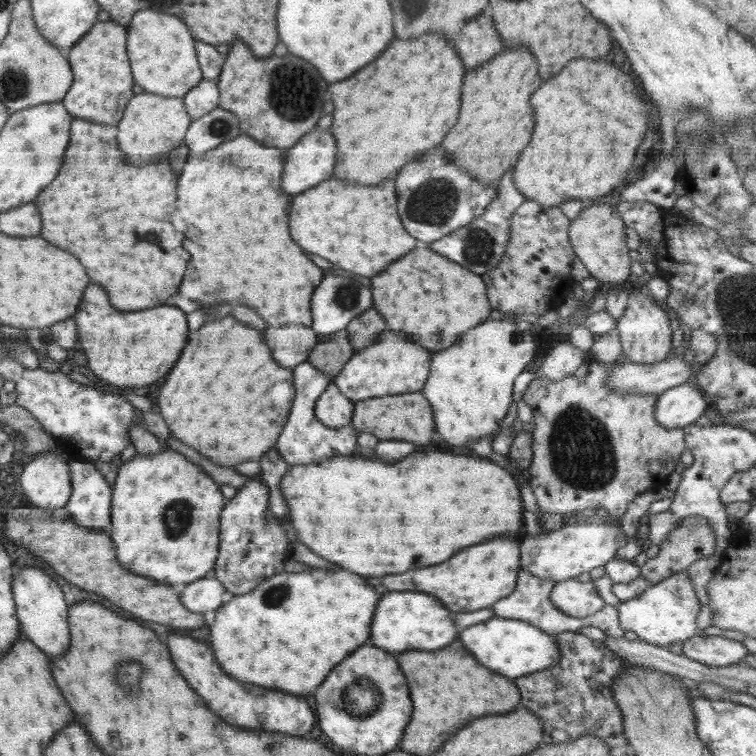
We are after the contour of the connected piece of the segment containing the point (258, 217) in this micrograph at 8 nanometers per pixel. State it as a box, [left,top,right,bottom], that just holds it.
[172,136,324,327]

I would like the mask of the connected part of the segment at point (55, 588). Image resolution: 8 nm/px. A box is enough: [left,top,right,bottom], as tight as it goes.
[12,565,68,656]

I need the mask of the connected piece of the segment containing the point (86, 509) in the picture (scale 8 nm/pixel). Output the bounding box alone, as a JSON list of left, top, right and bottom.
[65,459,112,529]

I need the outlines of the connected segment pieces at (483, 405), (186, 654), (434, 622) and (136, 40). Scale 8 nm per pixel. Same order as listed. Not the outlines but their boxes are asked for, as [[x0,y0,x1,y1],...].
[[422,320,536,453],[168,634,314,737],[368,591,458,652],[127,10,203,97]]

